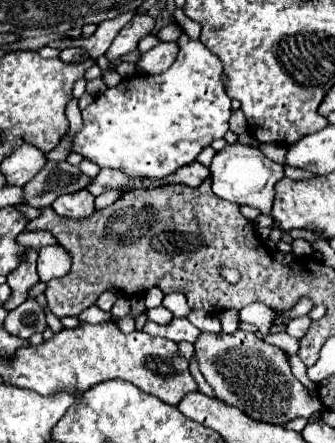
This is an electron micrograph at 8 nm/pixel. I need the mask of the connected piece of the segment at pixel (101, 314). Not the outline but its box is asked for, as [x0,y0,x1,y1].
[78,306,114,324]

